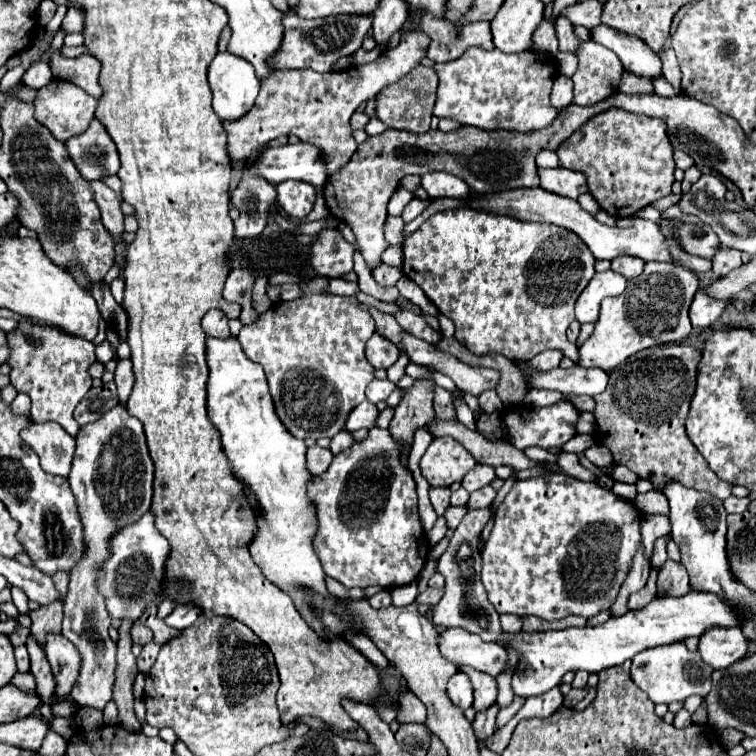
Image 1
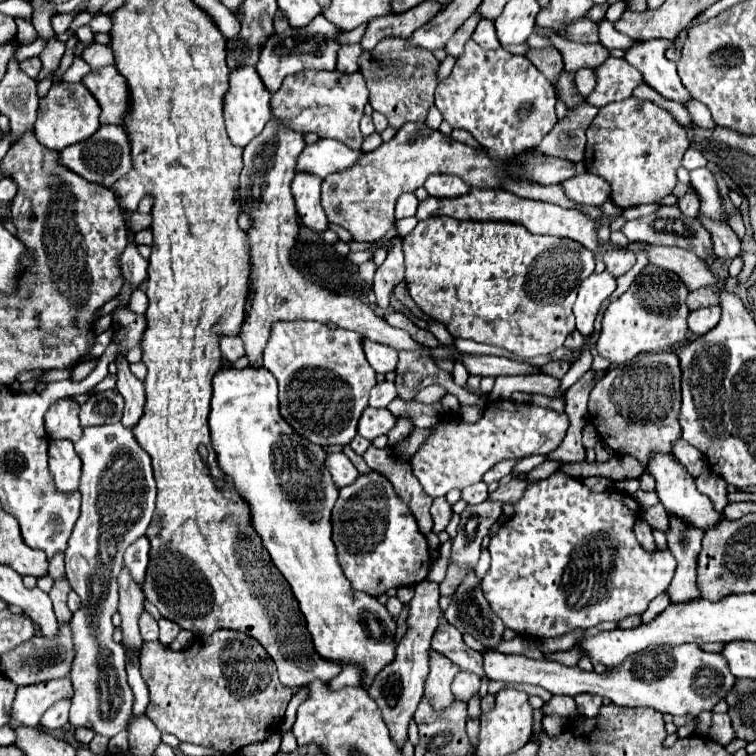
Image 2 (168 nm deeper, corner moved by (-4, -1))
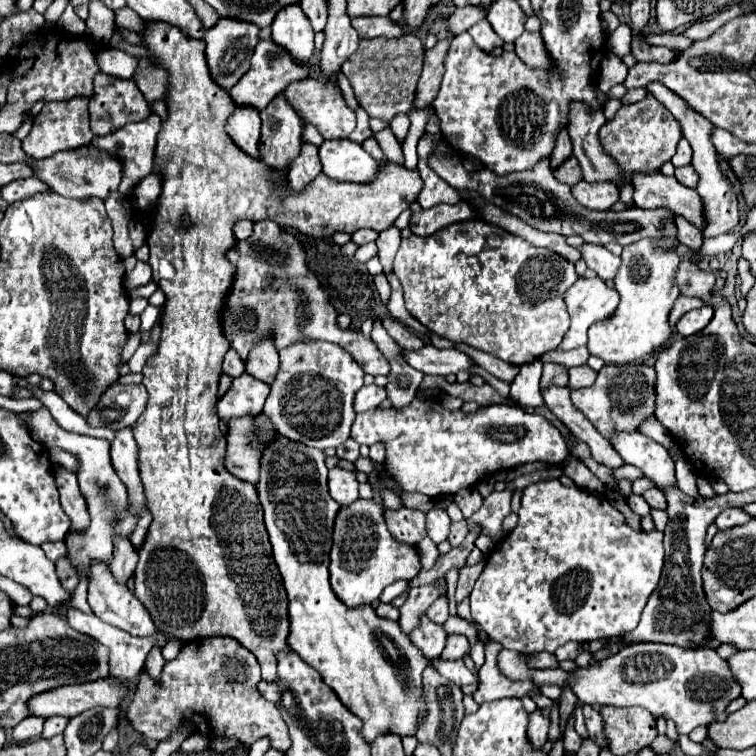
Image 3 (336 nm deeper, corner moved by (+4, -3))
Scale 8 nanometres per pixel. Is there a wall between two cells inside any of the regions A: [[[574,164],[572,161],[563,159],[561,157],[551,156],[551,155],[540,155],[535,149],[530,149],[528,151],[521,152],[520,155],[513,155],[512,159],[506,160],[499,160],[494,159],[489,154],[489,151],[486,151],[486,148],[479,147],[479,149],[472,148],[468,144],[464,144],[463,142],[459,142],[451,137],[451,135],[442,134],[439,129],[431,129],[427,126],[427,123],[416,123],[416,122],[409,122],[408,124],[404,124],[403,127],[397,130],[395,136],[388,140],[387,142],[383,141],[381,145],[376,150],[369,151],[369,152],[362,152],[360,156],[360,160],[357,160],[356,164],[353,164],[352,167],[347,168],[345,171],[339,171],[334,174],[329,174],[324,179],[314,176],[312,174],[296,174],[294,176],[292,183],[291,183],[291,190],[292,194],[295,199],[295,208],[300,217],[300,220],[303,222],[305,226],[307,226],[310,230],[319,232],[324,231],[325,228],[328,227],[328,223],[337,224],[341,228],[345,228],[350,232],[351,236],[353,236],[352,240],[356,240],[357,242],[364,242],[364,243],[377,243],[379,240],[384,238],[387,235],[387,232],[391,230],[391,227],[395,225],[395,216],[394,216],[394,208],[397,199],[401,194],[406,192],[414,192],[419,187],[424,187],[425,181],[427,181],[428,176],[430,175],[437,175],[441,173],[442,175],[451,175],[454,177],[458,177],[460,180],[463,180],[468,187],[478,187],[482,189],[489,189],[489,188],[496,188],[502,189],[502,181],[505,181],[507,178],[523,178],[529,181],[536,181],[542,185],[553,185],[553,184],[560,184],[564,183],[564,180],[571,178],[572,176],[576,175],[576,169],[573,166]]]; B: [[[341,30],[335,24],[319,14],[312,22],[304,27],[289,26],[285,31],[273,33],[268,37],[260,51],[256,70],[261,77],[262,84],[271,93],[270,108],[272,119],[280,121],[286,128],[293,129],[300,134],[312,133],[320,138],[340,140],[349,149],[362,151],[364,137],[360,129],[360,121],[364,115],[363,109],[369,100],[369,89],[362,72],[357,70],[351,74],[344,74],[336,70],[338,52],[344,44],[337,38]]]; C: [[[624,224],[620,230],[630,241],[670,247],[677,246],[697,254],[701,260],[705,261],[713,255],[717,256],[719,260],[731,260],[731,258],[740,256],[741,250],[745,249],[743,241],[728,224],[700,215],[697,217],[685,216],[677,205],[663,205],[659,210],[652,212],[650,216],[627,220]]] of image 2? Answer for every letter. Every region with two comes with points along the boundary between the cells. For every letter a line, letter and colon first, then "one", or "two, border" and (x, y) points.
A: two, border (323, 179), (320, 188), (320, 204), (328, 222)
B: two, border (335, 70), (305, 69), (291, 73), (282, 81), (278, 89), (271, 93)
C: two, border (697, 217), (709, 230), (709, 238), (712, 241), (714, 254)

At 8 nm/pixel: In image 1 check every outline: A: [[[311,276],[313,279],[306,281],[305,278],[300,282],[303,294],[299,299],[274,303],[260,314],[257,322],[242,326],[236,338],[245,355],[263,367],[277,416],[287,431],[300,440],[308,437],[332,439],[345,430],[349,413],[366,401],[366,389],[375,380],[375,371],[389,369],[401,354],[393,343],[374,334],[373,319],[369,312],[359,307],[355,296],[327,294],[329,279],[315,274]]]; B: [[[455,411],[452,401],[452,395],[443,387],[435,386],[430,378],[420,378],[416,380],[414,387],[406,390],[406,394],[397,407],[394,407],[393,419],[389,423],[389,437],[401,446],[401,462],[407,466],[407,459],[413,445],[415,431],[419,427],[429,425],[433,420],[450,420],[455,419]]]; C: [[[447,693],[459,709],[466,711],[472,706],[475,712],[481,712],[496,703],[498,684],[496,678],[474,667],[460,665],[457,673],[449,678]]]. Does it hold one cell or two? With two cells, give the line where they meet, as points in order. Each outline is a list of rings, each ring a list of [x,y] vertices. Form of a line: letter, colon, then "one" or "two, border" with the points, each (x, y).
A: two, border (374, 334), (365, 343), (364, 355), (368, 363), (375, 370)
B: two, border (436, 386), (433, 389), (432, 398), (436, 419)
C: two, border (457, 670), (463, 672), (472, 685), (472, 706)

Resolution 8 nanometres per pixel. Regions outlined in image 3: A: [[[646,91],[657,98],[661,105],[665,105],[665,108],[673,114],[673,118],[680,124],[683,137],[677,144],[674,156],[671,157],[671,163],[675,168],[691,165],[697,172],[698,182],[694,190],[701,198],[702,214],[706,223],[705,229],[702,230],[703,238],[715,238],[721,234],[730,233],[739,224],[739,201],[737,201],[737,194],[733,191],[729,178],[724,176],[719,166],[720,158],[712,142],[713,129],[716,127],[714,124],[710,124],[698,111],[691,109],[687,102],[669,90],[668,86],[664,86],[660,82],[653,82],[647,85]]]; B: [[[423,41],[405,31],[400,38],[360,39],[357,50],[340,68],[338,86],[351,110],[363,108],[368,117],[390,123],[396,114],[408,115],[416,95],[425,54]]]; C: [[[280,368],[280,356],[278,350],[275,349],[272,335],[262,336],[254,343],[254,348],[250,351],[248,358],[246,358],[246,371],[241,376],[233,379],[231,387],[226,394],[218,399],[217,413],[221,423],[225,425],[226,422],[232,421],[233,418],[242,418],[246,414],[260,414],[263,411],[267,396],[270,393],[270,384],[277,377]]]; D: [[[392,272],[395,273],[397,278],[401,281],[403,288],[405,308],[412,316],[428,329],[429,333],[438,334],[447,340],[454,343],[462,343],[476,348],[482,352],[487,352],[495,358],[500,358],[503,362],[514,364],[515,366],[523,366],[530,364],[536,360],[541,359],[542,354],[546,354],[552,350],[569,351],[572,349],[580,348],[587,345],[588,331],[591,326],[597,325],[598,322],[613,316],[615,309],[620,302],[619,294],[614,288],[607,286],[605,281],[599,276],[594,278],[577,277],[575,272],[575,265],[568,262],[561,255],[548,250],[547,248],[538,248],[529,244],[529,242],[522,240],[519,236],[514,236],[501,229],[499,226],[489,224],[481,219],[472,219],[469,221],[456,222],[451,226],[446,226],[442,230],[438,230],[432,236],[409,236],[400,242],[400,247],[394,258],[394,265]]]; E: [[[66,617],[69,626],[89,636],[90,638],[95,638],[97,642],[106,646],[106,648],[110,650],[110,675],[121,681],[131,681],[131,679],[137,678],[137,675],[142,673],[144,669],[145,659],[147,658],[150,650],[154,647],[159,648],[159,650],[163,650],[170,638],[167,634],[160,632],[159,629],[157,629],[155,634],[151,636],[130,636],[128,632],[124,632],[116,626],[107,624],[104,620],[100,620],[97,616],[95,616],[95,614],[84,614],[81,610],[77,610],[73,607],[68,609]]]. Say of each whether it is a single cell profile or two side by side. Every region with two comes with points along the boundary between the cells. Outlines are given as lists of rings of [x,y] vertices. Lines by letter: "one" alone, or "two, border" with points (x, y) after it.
A: two, border (683, 137), (690, 146), (690, 164)
B: two, border (340, 73), (348, 80), (354, 98), (360, 107)
C: two, border (246, 371), (258, 378), (269, 385)
D: two, border (578, 277), (563, 294), (566, 312), (569, 317), (569, 326), (563, 334), (558, 348)
E: one

